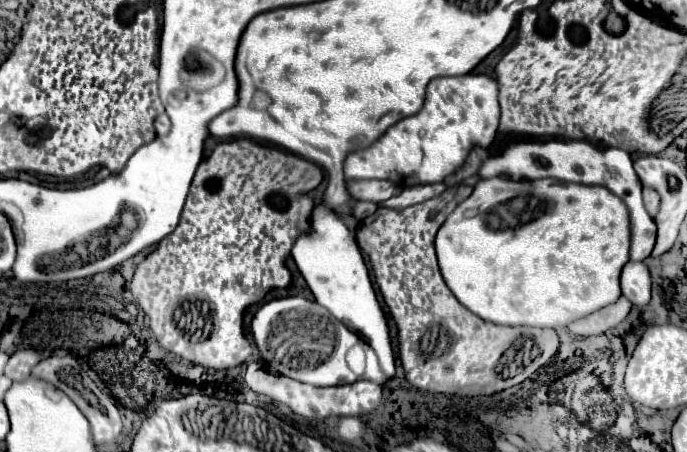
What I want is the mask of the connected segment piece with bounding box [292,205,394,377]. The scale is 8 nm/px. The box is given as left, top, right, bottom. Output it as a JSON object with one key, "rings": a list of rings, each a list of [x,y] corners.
{"rings":[[[316,205],[312,211],[310,231],[300,235],[292,247],[292,257],[306,279],[316,303],[326,307],[338,321],[342,321],[350,331],[358,333],[378,355],[380,367],[388,377],[394,377],[394,353],[390,345],[388,321],[372,289],[372,281],[364,263],[364,257],[356,245],[350,229],[336,217],[330,209]]]}

